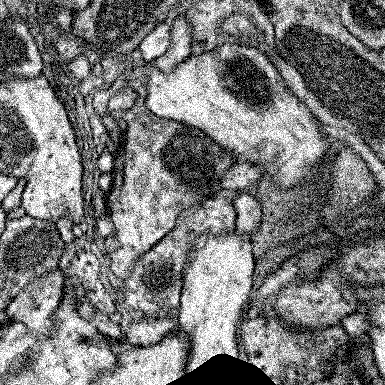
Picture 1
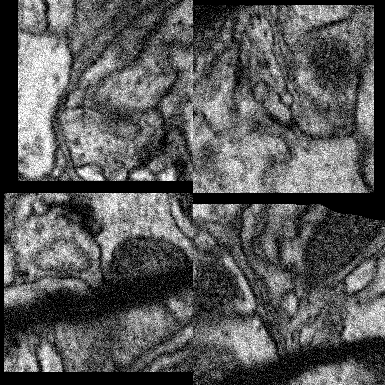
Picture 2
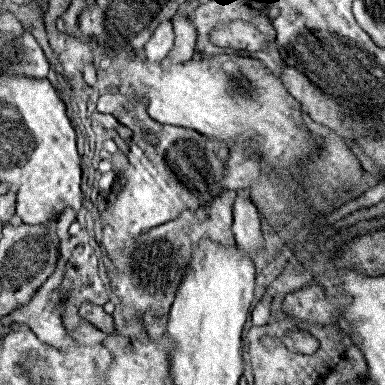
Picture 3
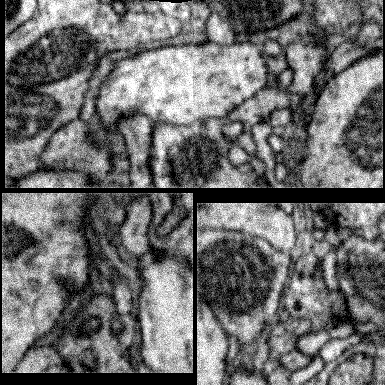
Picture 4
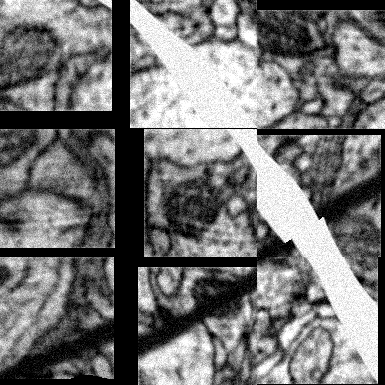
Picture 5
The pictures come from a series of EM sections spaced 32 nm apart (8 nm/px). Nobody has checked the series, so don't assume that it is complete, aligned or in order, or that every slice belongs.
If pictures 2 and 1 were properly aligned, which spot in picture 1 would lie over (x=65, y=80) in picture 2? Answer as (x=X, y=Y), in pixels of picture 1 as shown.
(x=248, y=286)

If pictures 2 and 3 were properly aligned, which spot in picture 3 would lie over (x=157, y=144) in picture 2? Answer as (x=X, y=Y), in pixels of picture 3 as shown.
(x=336, y=359)

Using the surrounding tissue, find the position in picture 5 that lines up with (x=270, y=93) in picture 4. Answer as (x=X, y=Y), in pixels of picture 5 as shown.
(x=302, y=118)

